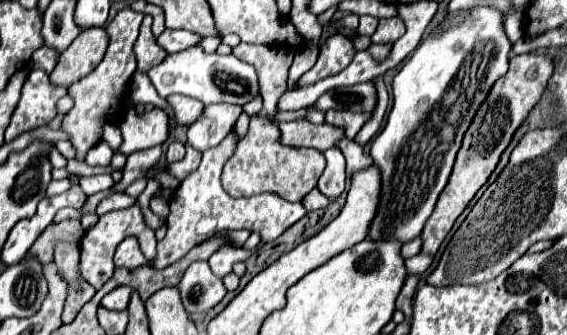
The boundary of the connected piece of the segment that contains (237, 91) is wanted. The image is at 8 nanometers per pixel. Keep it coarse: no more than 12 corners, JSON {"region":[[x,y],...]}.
{"region":[[199,47],[147,71],[161,97],[245,105],[257,73]]}

